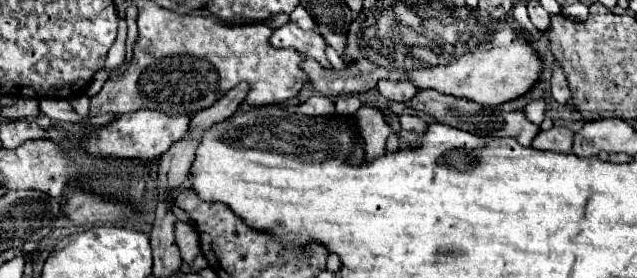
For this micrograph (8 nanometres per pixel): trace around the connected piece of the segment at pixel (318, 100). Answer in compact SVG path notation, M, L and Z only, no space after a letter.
M312 96L300 106L300 112L310 114L310 116L328 114L328 112L334 112L334 102L328 96Z

